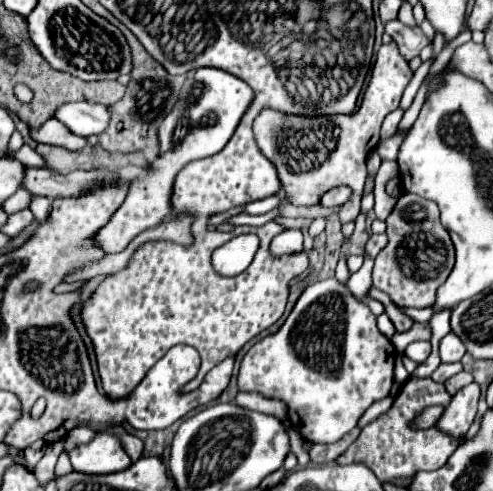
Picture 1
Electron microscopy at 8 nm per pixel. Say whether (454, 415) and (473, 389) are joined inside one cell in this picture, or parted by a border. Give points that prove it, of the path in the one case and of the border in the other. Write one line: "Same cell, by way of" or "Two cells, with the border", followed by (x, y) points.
Same cell, by way of (461, 404)

